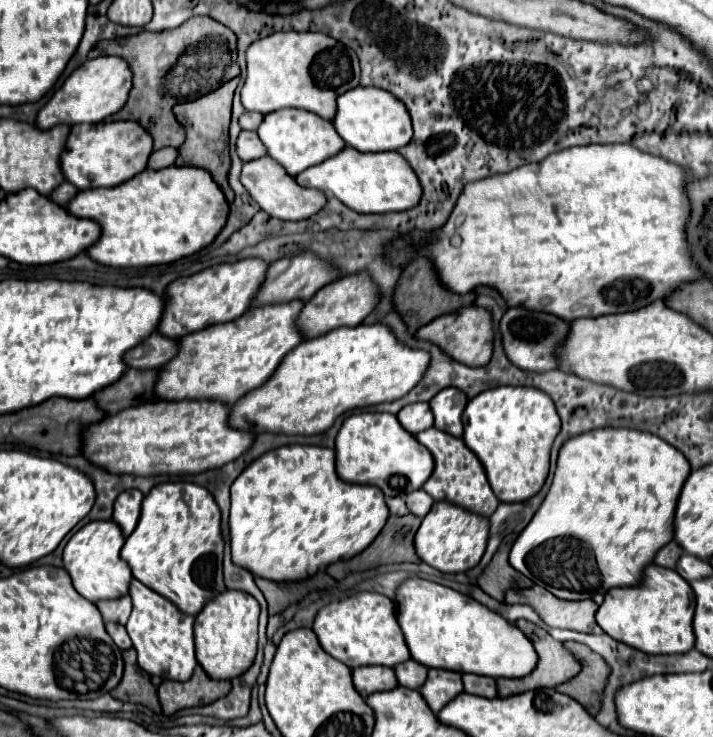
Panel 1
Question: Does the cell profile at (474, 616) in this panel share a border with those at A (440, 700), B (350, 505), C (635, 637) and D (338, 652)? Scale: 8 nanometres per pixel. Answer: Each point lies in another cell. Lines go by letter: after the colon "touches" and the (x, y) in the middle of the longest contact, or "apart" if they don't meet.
A: touches (446, 669)
B: apart
C: apart
D: touches (401, 629)

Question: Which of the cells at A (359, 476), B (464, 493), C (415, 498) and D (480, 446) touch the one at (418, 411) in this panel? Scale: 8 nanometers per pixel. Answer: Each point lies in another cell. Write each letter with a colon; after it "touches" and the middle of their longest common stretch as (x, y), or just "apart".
A: touches (403, 427)
B: touches (424, 429)
C: apart
D: apart

